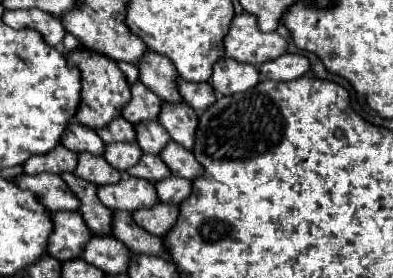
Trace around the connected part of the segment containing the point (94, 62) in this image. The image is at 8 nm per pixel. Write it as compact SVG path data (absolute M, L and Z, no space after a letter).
M88 48L82 50L74 50L70 54L66 54L66 58L70 62L76 62L80 68L80 80L82 80L82 100L80 100L80 108L74 114L74 118L84 124L90 126L94 130L110 124L114 118L120 116L122 106L130 100L130 86L124 78L124 74L120 72L118 64L114 60L110 60L108 56L90 52Z

